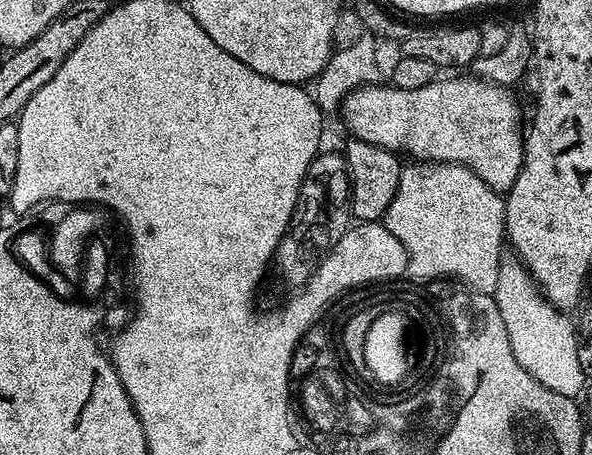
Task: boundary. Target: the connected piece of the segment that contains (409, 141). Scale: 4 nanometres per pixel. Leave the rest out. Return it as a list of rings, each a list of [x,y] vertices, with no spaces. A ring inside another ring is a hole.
[[[458,73],[455,79],[445,79],[439,77],[434,79],[428,85],[423,85],[420,89],[400,89],[393,85],[371,85],[358,87],[354,91],[349,92],[346,99],[341,103],[340,116],[346,122],[346,127],[350,130],[349,134],[353,138],[364,141],[368,145],[376,145],[382,147],[385,151],[392,151],[399,156],[411,155],[409,158],[414,161],[425,161],[427,163],[458,163],[462,167],[472,169],[472,173],[476,173],[480,177],[480,181],[484,181],[484,185],[488,185],[493,191],[505,193],[512,189],[512,185],[516,185],[516,177],[522,168],[522,148],[524,146],[524,119],[522,123],[522,111],[518,108],[518,99],[513,95],[509,86],[502,86],[496,83],[490,83],[486,79],[480,79],[470,73]]]

